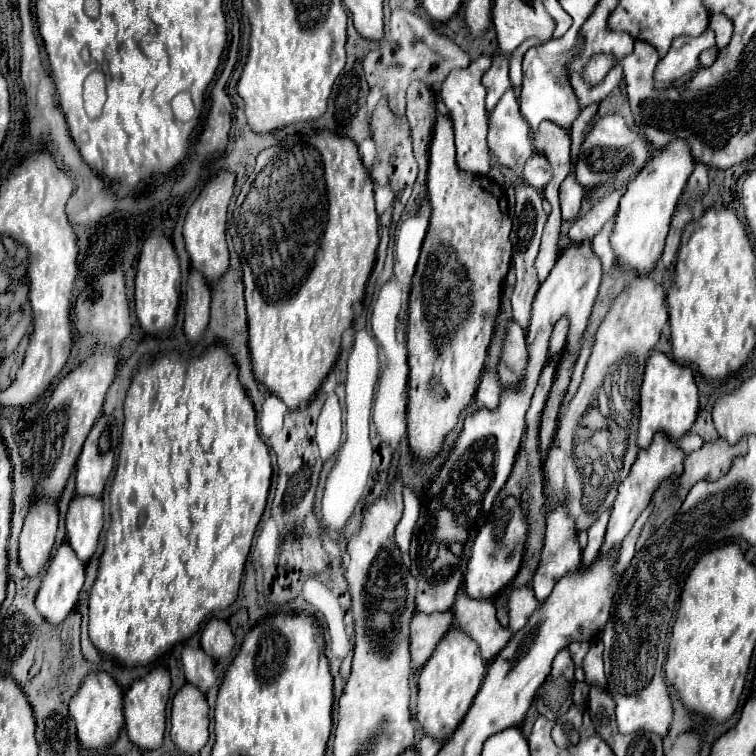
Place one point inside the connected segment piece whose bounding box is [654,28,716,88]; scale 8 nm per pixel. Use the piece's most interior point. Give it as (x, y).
(683, 57)

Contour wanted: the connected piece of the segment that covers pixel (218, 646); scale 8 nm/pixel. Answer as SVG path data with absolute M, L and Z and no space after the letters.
M214 618L206 624L200 644L202 644L202 650L208 652L208 656L218 660L218 658L228 658L230 656L230 652L234 650L236 640L234 640L234 634L232 634L228 622Z

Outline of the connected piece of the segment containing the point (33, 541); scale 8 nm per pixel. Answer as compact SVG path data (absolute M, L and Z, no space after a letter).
M38 498L24 520L20 532L20 566L30 578L36 578L48 564L58 530L58 506Z

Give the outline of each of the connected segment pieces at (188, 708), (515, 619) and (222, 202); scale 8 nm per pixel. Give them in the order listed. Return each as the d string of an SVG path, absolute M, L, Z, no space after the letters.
M184 684L172 700L170 738L186 754L198 752L210 738L210 708L206 696L192 684Z
M522 586L522 588L512 590L510 602L508 602L508 616L510 616L508 628L512 632L522 630L536 608L538 608L538 600L536 600L530 586Z
M226 170L218 172L218 176L206 184L198 200L190 206L184 222L184 240L186 250L190 254L190 264L194 270L202 272L202 276L206 276L208 282L220 280L230 266L228 244L226 244L226 212L232 192L234 192L234 174Z

